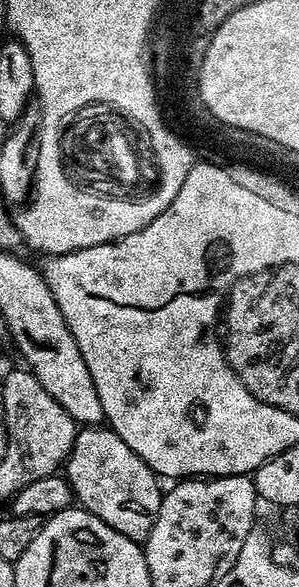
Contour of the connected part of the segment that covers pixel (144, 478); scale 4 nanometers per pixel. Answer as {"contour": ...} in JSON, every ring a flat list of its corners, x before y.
{"contour":[[82,426,77,429,74,449,64,465,64,475,74,490,77,503,100,518,112,530,130,540,144,542,152,534,156,514,164,495,159,477,109,426]]}

